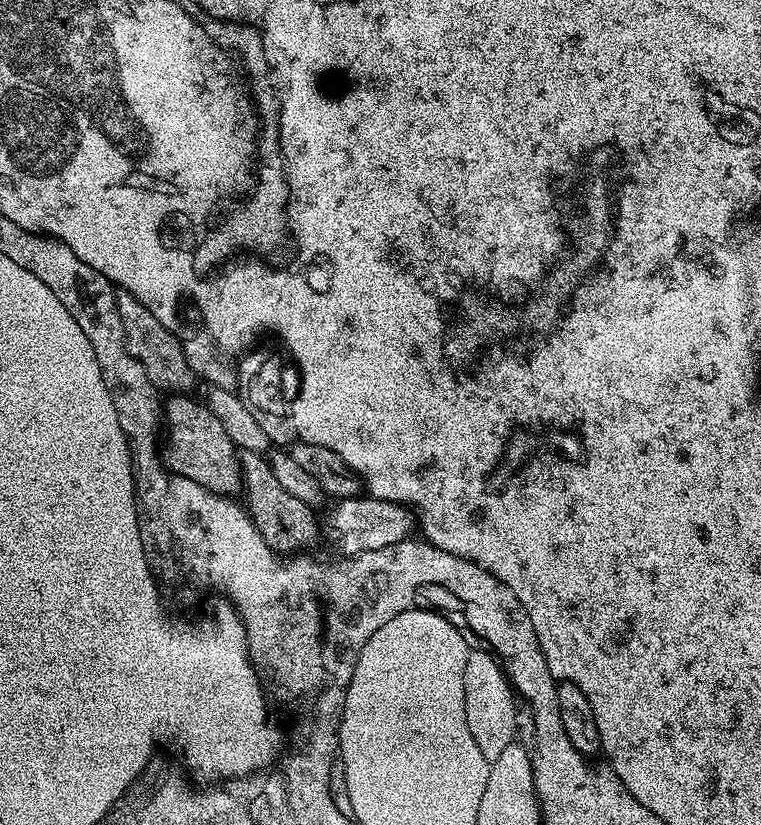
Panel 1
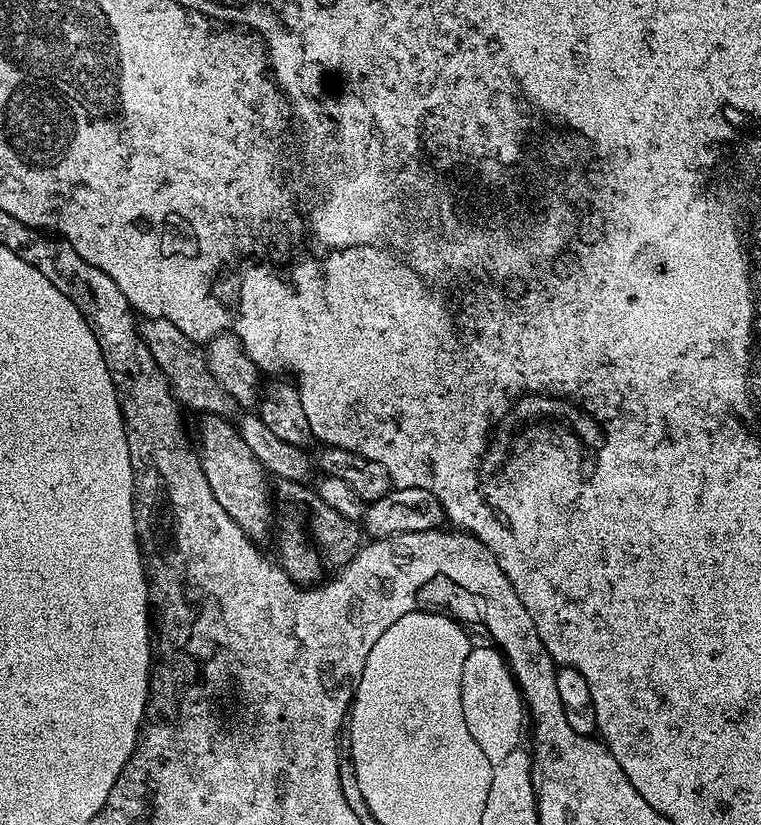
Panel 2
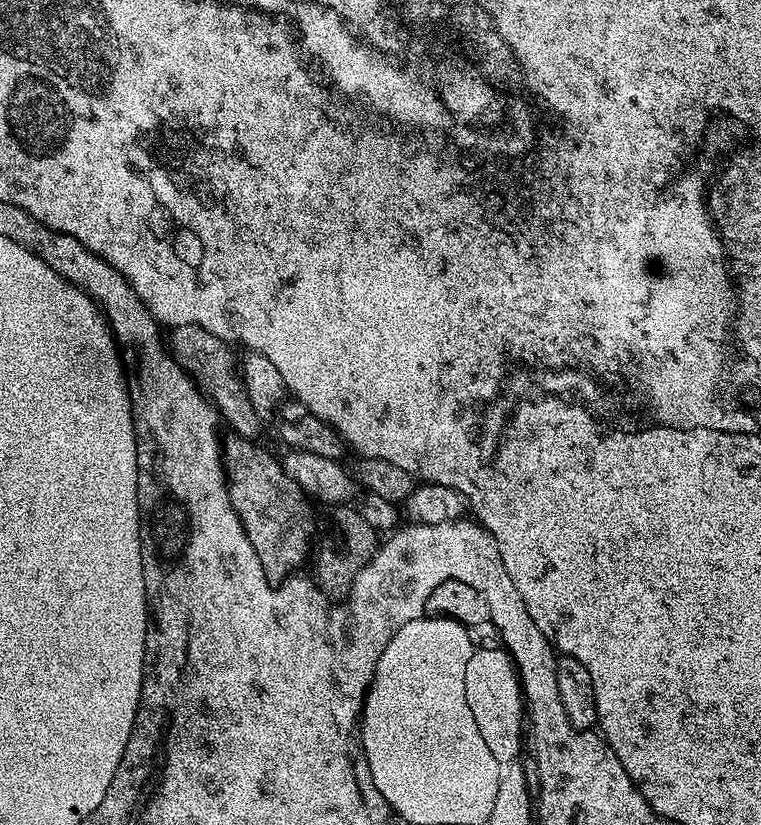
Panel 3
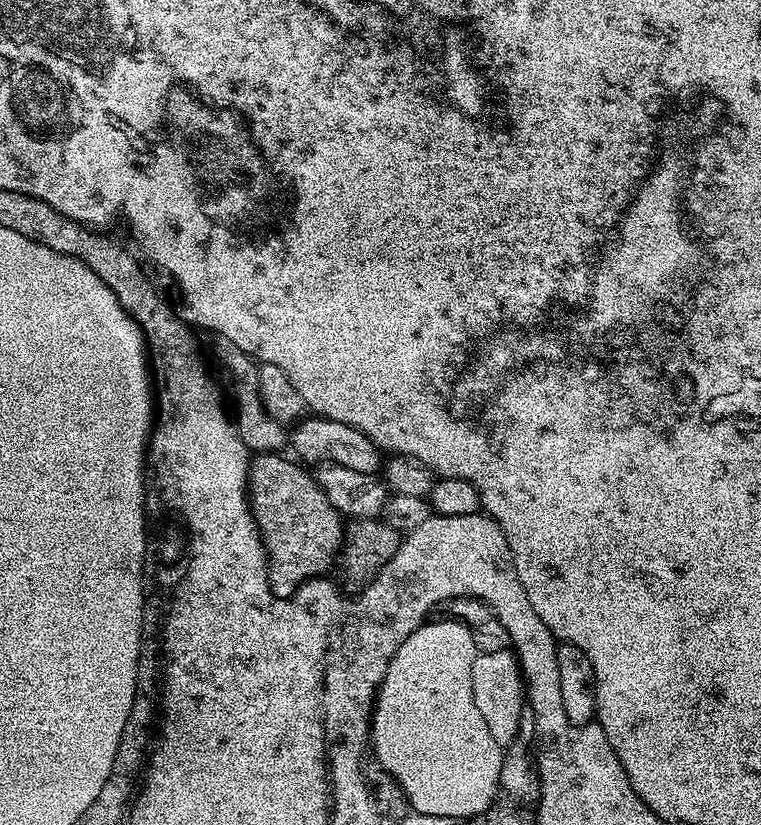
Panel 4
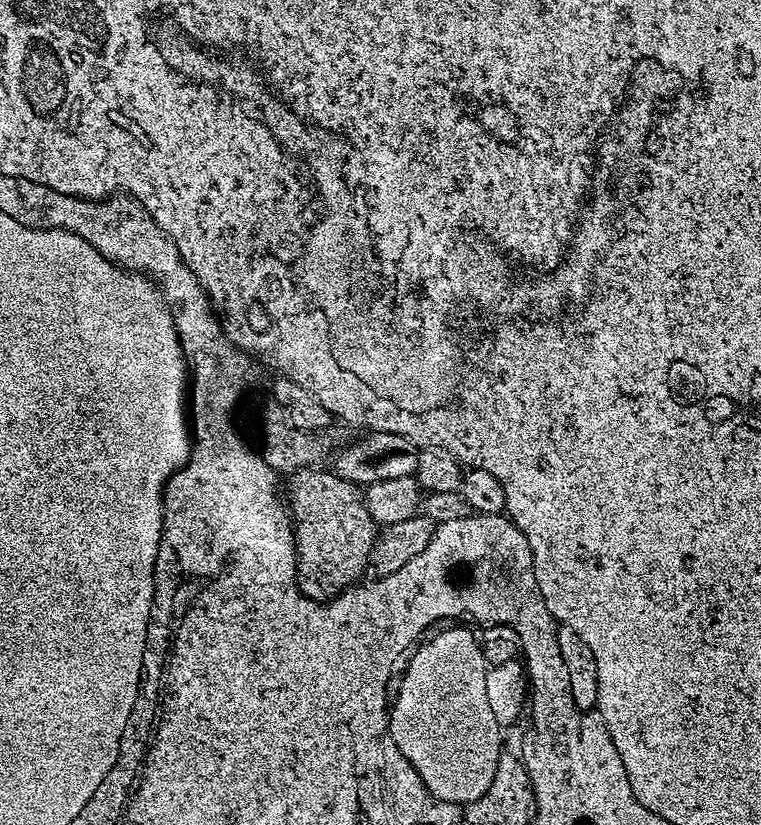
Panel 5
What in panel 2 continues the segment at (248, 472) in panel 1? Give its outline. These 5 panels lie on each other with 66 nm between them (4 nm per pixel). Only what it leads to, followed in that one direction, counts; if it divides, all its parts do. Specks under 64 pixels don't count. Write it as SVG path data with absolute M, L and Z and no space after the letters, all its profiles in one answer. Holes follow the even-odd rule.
M277 479L274 484L274 545L283 553L284 565L287 565L288 572L292 576L297 576L301 581L312 581L317 575L317 560L321 556L326 557L330 562L339 563L341 560L347 560L350 563L355 552L360 546L357 543L360 537L361 529L358 527L357 521L348 518L346 521L340 519L338 510L331 509L330 506L320 504L320 522L314 526L314 538L321 547L320 553L315 549L309 550L306 546L302 534L298 530L294 530L291 525L297 521L299 510L296 505L288 503L290 497L298 492L299 485L291 480ZM285 513L289 514L285 517ZM276 536L276 539L275 539Z

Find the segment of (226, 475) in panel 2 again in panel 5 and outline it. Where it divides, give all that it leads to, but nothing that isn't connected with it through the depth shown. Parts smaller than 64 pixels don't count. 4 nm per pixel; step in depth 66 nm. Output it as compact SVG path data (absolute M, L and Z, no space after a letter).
M317 466L291 473L287 477L286 504L290 515L298 521L300 576L304 576L304 584L313 584L316 592L327 594L332 588L349 588L361 579L364 568L366 572L370 564L378 525L368 513L361 489L343 475L324 470Z

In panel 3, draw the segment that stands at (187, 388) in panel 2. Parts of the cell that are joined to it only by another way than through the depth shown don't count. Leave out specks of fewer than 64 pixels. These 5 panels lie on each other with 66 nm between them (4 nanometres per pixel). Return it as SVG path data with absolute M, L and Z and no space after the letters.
M178 324L167 333L166 344L180 367L200 385L205 396L209 397L220 419L229 424L237 436L259 437L262 418L255 412L244 386L244 377L238 371L238 356L232 353L233 345L221 336L202 330L202 326Z

